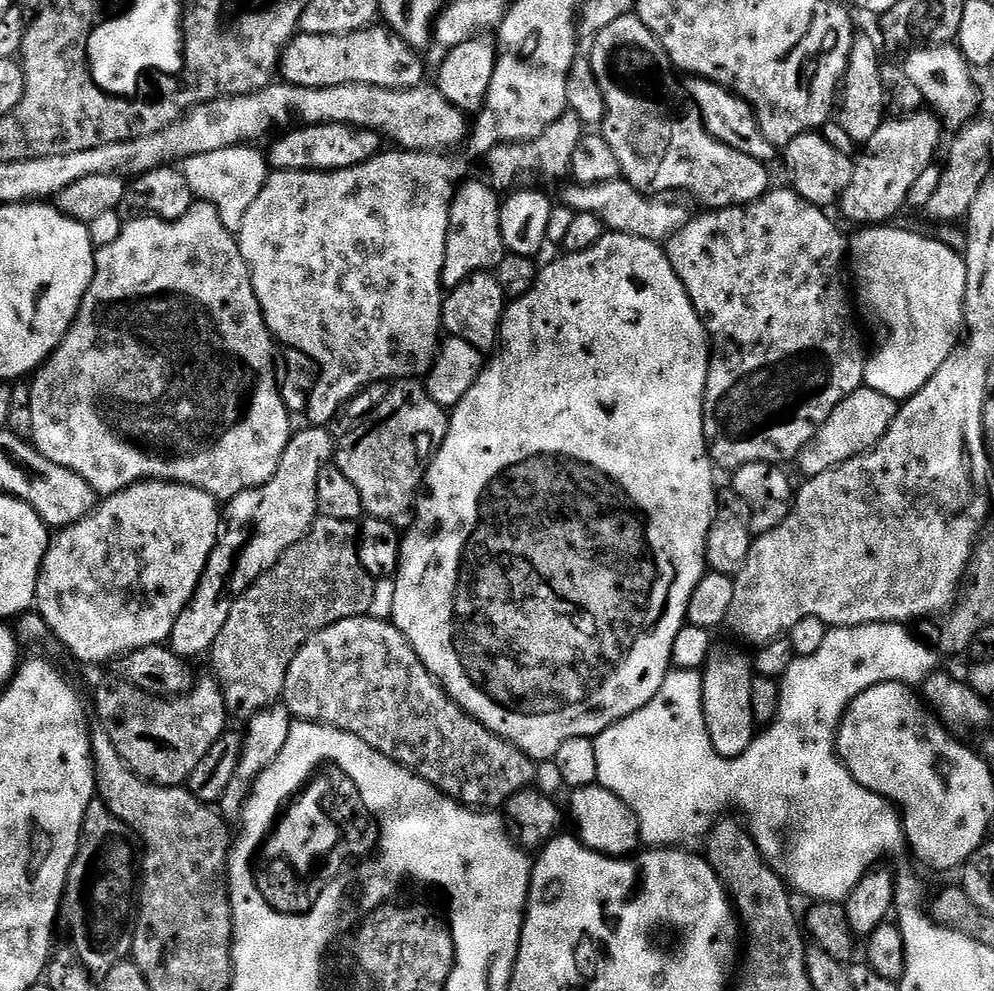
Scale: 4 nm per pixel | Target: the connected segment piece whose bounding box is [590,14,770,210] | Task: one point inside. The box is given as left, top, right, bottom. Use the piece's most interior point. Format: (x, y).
(655, 129)

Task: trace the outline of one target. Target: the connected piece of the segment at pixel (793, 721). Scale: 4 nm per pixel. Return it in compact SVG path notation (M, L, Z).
M859 624L853 628L832 628L827 634L826 639L822 642L818 654L809 656L796 656L792 665L785 670L782 679L779 681L780 686L780 705L776 711L776 718L771 724L767 725L755 737L749 746L747 753L740 757L728 759L720 757L711 745L710 734L706 728L706 718L703 716L703 675L696 670L672 670L669 671L667 678L662 682L658 694L646 702L634 714L622 718L616 724L610 725L605 732L595 737L596 753L598 754L598 778L596 784L612 791L618 798L622 799L636 812L640 821L640 835L643 843L648 846L659 846L661 848L678 848L681 850L692 850L697 846L696 843L703 841L707 833L712 831L712 827L725 815L724 812L728 807L737 808L741 812L743 823L746 825L758 850L764 856L764 859L780 873L786 881L789 889L801 892L804 896L809 896L812 902L840 902L843 901L862 882L866 873L872 871L881 863L880 860L884 855L892 856L895 852L905 851L906 841L904 838L904 821L894 805L888 800L882 799L878 794L866 790L850 774L850 770L840 761L836 750L836 734L840 730L840 722L844 719L844 713L848 711L849 706L854 702L858 694L870 690L879 684L886 682L898 682L909 686L923 685L924 681L937 671L936 664L937 653L927 648L920 640L915 640L907 632L904 624Z

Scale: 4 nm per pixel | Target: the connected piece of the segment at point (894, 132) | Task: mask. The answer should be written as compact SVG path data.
M928 110L915 112L913 116L885 119L855 161L850 186L838 201L838 209L856 226L883 225L891 221L908 203L910 186L914 186L922 170L933 167L936 151L940 148L942 125L939 116Z

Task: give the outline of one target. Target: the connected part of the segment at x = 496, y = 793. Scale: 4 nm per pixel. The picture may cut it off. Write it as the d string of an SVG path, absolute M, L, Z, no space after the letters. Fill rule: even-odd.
M355 616L334 622L334 626L326 626L326 630L310 637L290 662L290 670L286 670L282 703L288 713L296 720L328 724L331 728L346 726L347 732L362 738L366 746L374 746L386 758L433 784L443 796L473 810L503 809L514 794L533 787L537 783L537 761L460 709L395 626L389 627L388 644L384 644L380 624L375 616Z

